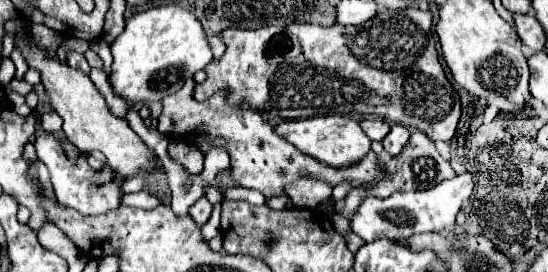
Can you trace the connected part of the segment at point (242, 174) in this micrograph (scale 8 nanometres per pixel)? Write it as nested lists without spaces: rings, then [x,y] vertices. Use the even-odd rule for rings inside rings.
[[[188,79],[184,87],[168,95],[168,99],[162,99],[162,115],[158,117],[158,131],[166,135],[178,135],[178,137],[196,137],[196,129],[200,135],[214,137],[214,145],[222,145],[230,153],[230,165],[232,165],[232,179],[236,185],[242,185],[246,189],[258,189],[268,199],[286,195],[286,185],[292,181],[298,181],[302,175],[314,175],[314,179],[326,179],[326,183],[332,183],[336,187],[338,183],[350,181],[354,187],[370,189],[378,185],[382,179],[386,179],[386,171],[382,171],[382,163],[378,161],[376,153],[370,151],[362,163],[354,163],[354,167],[342,167],[342,171],[334,171],[334,167],[322,167],[316,159],[306,159],[302,151],[296,151],[294,145],[286,143],[268,121],[260,117],[258,111],[252,111],[248,105],[228,105],[226,93],[218,93],[210,97],[204,103],[198,103],[192,97],[194,91],[194,79]]]

